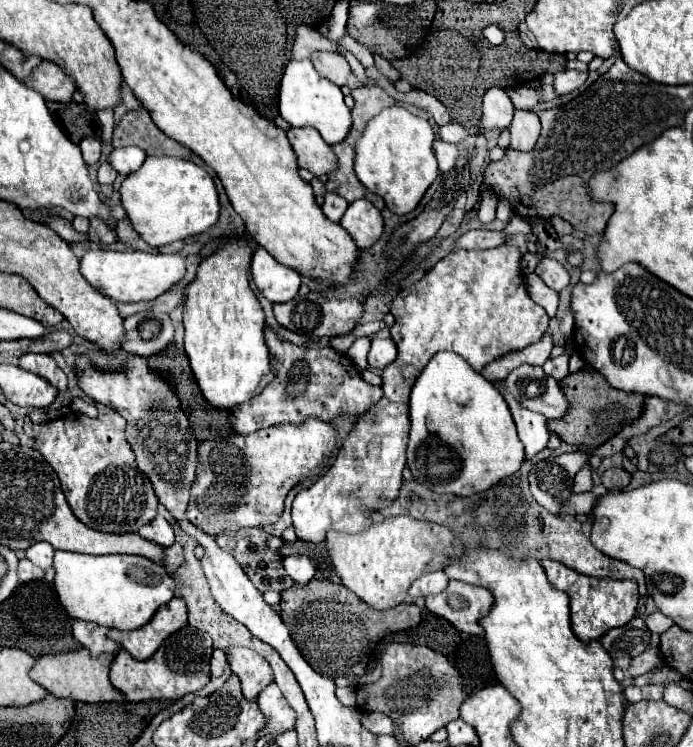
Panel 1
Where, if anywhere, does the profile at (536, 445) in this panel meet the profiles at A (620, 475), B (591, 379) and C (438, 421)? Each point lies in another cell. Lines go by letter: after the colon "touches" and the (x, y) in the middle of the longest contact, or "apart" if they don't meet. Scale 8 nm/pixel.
A: apart
B: touches (548, 428)
C: touches (511, 416)

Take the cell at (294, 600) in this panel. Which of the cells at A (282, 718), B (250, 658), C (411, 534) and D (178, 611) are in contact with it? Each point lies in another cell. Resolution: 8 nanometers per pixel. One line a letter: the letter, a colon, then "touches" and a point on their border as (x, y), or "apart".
A: apart
B: apart
C: touches (369, 604)
D: apart

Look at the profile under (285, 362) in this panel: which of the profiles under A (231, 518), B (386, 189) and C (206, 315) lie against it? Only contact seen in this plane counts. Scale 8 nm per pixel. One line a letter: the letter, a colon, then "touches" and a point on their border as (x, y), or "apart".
A: touches (283, 423)
B: apart
C: touches (270, 367)

